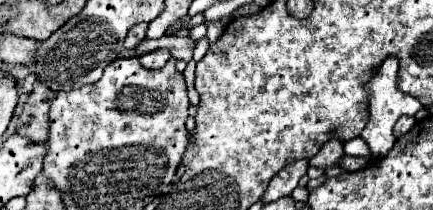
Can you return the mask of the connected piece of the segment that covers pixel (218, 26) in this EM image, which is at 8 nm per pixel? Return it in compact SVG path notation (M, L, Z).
M221 19L218 21L212 21L210 23L206 23L206 26L207 26L208 41L210 43L216 42L224 31L224 26L223 26Z

